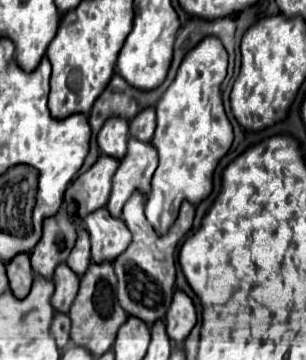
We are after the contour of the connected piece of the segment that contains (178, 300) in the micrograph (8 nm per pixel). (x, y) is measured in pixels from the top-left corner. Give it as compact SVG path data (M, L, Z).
M175 290L173 302L165 316L165 326L171 342L181 344L189 336L195 322L197 322L197 310L193 300L183 290Z

